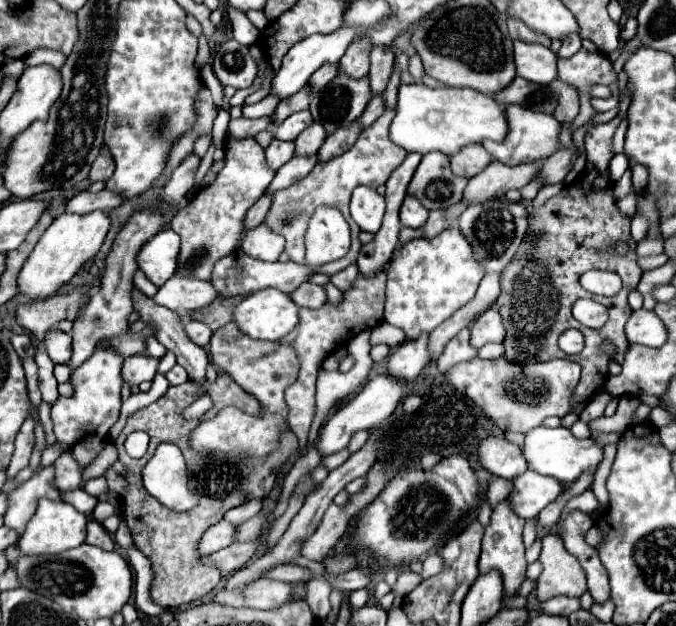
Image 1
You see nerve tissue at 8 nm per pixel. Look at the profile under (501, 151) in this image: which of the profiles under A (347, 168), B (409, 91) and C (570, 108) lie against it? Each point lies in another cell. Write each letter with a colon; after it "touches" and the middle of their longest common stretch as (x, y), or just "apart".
A: apart
B: touches (507, 132)
C: touches (557, 119)

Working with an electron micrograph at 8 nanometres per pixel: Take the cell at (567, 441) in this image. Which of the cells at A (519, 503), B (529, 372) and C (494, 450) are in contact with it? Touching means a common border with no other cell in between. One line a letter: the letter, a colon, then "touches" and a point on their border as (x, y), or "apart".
A: touches (548, 475)
B: touches (533, 428)
C: touches (525, 456)

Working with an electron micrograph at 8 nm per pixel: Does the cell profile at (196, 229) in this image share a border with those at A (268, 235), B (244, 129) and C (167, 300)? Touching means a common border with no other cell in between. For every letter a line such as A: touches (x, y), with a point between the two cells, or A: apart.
A: touches (241, 239)
B: touches (239, 137)
C: touches (194, 276)

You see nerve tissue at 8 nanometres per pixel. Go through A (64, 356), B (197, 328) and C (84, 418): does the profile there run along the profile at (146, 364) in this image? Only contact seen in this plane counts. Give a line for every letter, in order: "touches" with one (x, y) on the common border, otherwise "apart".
A: apart
B: apart
C: touches (121, 370)

